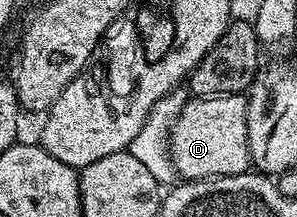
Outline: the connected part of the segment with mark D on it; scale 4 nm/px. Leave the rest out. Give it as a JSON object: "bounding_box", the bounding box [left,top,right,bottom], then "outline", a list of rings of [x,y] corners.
{"bounding_box":[170,95,251,181],"outline":[[[245,95],[199,96],[187,99],[184,110],[174,123],[174,131],[170,134],[170,156],[174,160],[177,175],[183,181],[210,180],[213,176],[235,176],[241,172],[251,171],[246,101]]]}

